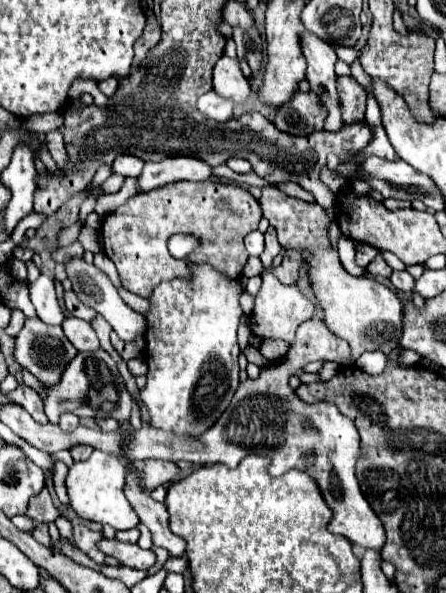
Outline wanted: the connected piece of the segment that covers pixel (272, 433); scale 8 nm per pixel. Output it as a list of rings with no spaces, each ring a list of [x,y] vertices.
[[[311,317],[299,325],[295,341],[291,343],[287,355],[273,363],[271,367],[263,367],[257,379],[243,381],[229,409],[221,415],[217,425],[207,429],[199,441],[187,441],[187,437],[175,437],[173,433],[163,433],[161,429],[143,427],[135,431],[135,445],[131,445],[131,457],[135,461],[145,459],[163,459],[163,461],[189,461],[195,465],[213,465],[223,463],[227,467],[237,467],[239,461],[247,455],[269,455],[273,459],[269,473],[283,475],[289,469],[307,471],[319,485],[327,505],[333,511],[333,519],[329,521],[331,533],[347,537],[353,545],[365,549],[381,549],[383,547],[383,525],[375,517],[367,499],[359,489],[359,481],[355,477],[355,465],[361,459],[359,433],[351,419],[347,419],[333,403],[303,401],[295,389],[289,387],[289,377],[301,371],[311,361],[337,361],[343,363],[349,357],[347,341],[333,335],[325,321],[319,317]]]

